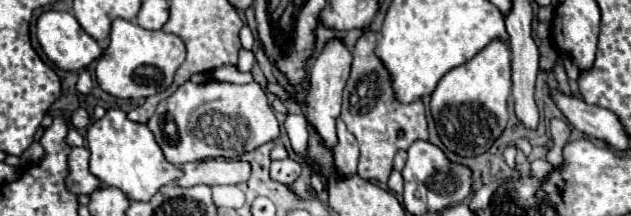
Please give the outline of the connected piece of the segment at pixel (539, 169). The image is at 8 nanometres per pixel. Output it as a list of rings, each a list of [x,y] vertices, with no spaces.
[[[537,159],[537,161],[531,163],[531,171],[533,171],[533,175],[535,175],[537,179],[547,179],[553,169],[555,169],[555,167],[553,167],[551,163],[547,163],[547,161],[539,161],[539,159]]]

